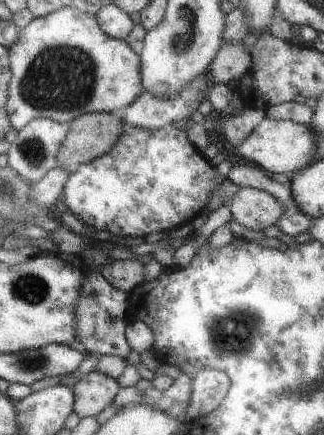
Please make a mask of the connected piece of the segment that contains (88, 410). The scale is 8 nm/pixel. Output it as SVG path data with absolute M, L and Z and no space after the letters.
M91 371L79 379L72 389L74 390L73 412L82 419L96 417L99 412L113 403L120 386L117 379Z

